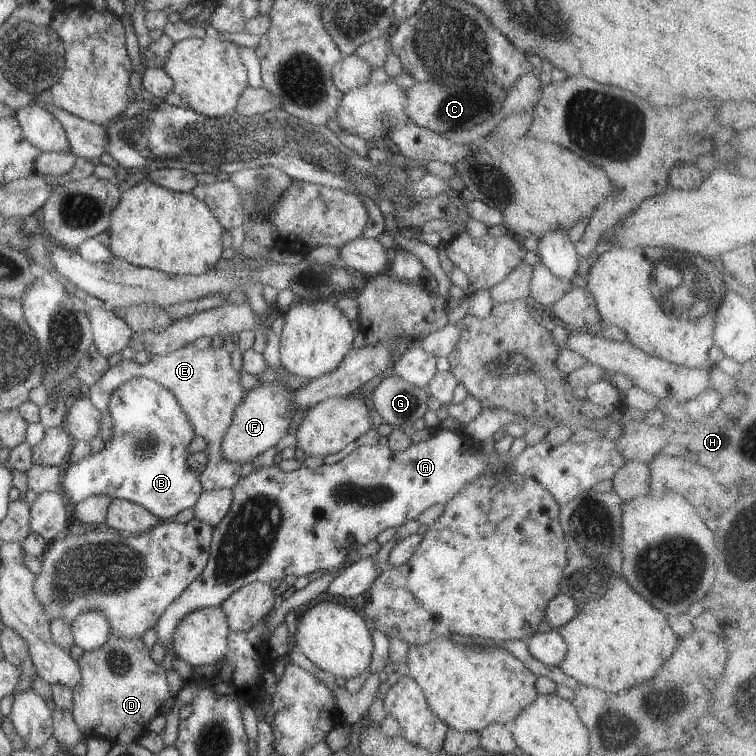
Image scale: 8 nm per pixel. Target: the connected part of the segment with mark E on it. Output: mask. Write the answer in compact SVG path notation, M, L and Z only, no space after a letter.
M191 344L179 347L169 354L153 355L150 360L142 365L132 360L121 359L115 366L108 366L100 377L83 389L93 406L100 412L100 427L98 433L89 444L91 450L99 450L97 438L107 442L111 438L112 420L108 416L107 403L110 392L123 384L127 379L143 377L163 385L177 399L184 415L191 423L194 436L201 436L206 442L205 453L208 456L204 470L198 476L203 491L213 489L229 489L241 476L241 469L237 463L230 463L220 457L220 444L226 428L230 425L232 412L235 406L247 392L239 386L239 373L233 370L230 353L223 346L219 349L196 349Z

